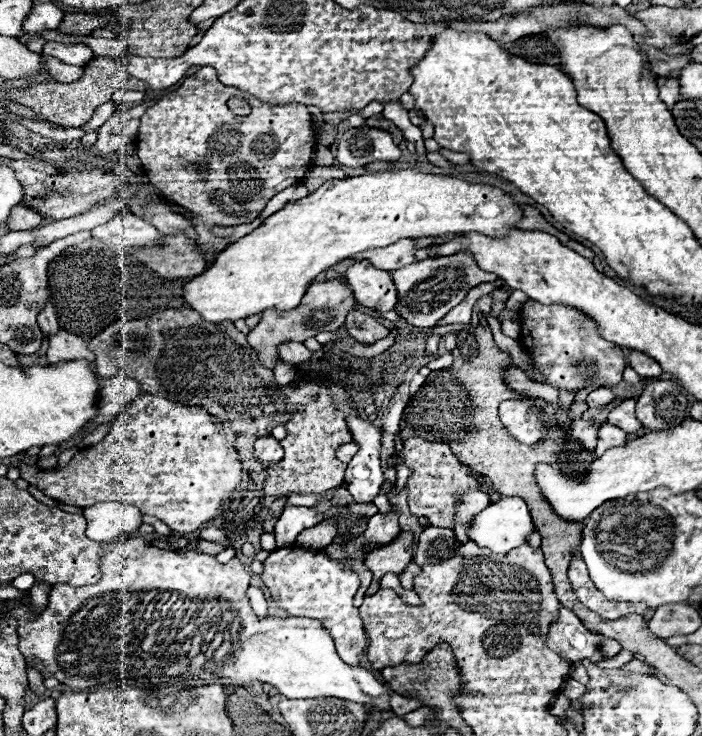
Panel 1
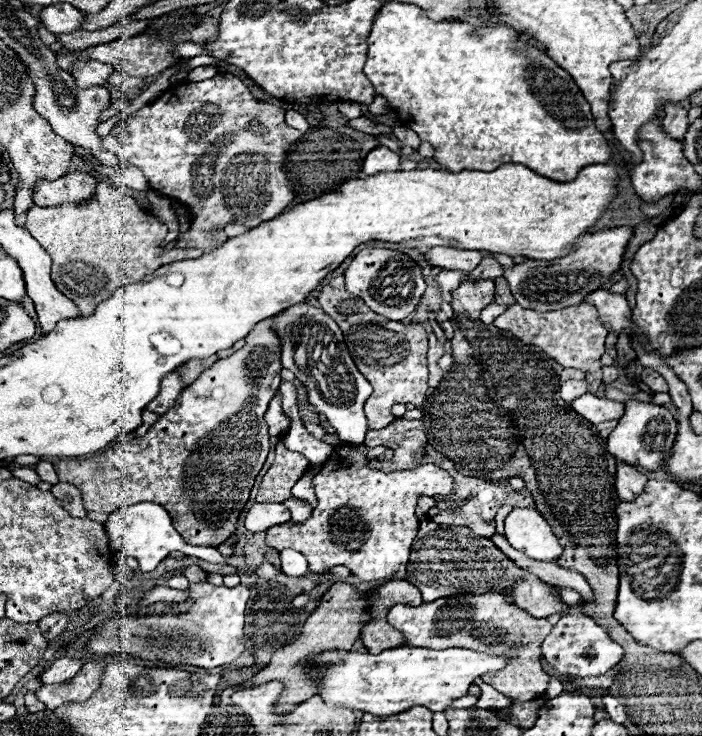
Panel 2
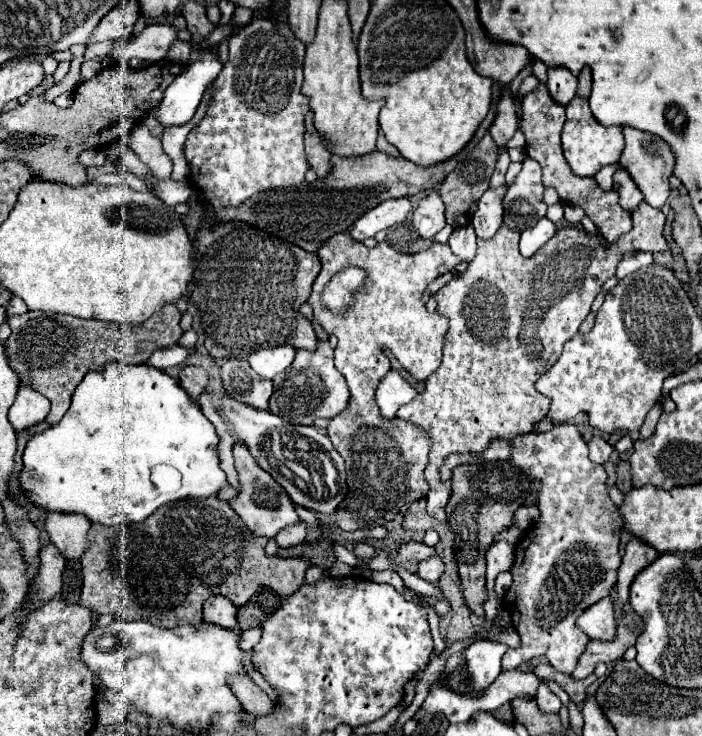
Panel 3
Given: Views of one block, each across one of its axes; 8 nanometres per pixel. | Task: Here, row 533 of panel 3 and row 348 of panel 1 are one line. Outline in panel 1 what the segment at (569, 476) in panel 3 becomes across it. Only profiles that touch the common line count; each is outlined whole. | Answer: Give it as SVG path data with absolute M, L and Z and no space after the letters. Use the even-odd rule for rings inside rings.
M528 300L520 310L520 326L520 342L548 384L578 392L592 384L610 386L622 380L622 372L626 368L622 348L614 342L602 340L596 332L596 322L586 314L568 306L546 306L536 300Z

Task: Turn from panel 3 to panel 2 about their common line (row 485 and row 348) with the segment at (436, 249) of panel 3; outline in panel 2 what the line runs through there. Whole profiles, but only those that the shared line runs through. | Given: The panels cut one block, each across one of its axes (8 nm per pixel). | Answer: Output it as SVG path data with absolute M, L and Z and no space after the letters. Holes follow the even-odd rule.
M336 276L326 284L318 296L320 308L330 314L336 324L342 328L346 336L348 350L358 366L358 370L368 378L374 392L366 400L364 410L368 416L368 424L374 430L386 428L394 422L392 406L394 404L414 404L420 406L426 398L428 390L428 366L426 366L426 350L428 350L428 330L424 324L400 324L386 320L384 316L368 310L360 298L350 294L344 288L344 276Z

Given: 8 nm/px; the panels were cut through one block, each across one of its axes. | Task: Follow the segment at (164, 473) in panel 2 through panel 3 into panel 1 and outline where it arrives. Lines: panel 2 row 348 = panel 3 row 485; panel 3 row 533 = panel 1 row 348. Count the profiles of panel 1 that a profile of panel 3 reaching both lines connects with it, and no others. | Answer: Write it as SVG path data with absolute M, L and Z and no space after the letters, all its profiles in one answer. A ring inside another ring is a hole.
M330 280L330 282L312 282L300 302L300 306L288 310L288 312L276 312L268 310L262 314L262 320L248 332L248 344L258 352L258 358L264 366L274 368L278 360L278 346L282 342L304 342L306 338L312 338L324 330L338 330L344 324L344 318L348 310L356 308L356 300L352 296L352 290L342 284L342 280Z

